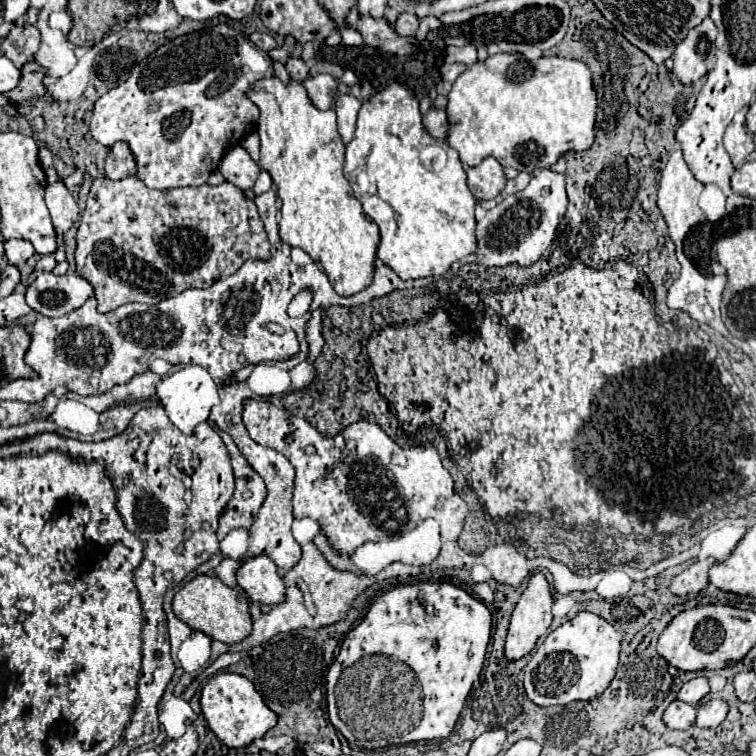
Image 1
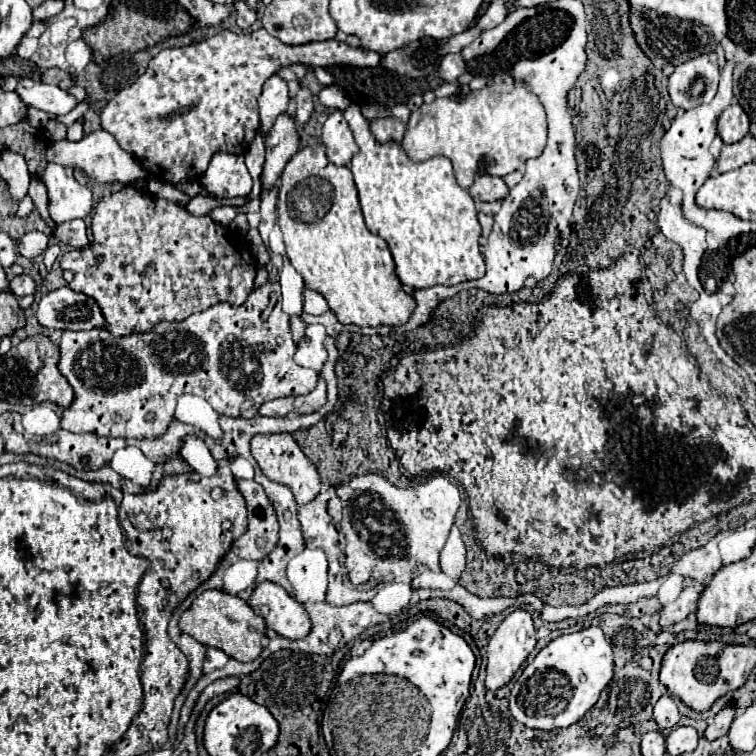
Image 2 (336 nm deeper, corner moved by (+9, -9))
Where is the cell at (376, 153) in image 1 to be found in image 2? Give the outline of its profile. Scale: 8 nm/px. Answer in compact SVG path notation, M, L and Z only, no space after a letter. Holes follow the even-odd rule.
M356 104L348 106L344 110L344 116L346 116L346 120L354 132L356 144L360 148L360 152L350 162L350 170L354 174L354 182L358 188L358 198L360 198L366 226L370 232L378 234L380 238L384 238L388 242L392 258L396 262L396 274L398 274L400 282L408 288L420 290L420 288L430 288L436 284L452 286L452 284L460 284L466 280L482 278L486 272L486 264L478 250L478 246L480 246L478 240L482 234L482 228L476 218L478 210L476 210L474 200L468 194L468 190L462 190L456 184L450 160L446 156L434 156L426 162L412 162L400 144L396 144L396 142L378 144L374 140L370 128L368 128L368 120L362 116L362 112Z

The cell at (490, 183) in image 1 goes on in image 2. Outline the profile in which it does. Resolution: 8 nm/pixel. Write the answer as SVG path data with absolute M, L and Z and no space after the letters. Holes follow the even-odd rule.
M480 174L480 176L476 176L476 180L468 192L476 202L496 202L496 200L504 200L508 196L510 188L504 184L504 180L500 176Z

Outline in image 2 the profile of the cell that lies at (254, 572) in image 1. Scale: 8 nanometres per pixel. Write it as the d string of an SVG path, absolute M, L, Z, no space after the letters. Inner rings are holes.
M272 582L258 584L248 604L256 614L260 614L266 620L266 626L272 628L278 636L298 640L310 634L312 622L308 618L308 612L278 584Z

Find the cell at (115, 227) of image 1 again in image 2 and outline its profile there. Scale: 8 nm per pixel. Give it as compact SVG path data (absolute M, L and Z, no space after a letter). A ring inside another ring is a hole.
M126 186L122 188L120 192L112 194L112 196L106 196L100 200L100 204L96 206L96 214L94 214L94 220L92 220L92 234L94 234L94 240L90 244L90 248L86 250L78 250L78 252L66 252L62 258L60 258L60 266L62 270L72 270L74 272L74 280L70 282L70 288L74 292L82 292L86 296L92 296L98 306L102 308L104 312L104 318L108 322L108 330L110 334L114 336L130 336L130 334L144 334L144 332L150 332L158 322L162 320L168 320L168 322L178 322L178 320L186 320L186 316L190 314L196 314L196 312L202 312L218 302L228 302L232 306L240 306L246 302L248 294L252 292L254 288L254 276L256 276L256 262L252 258L252 254L246 250L246 248L240 248L236 246L240 240L224 226L216 224L210 216L192 216L188 214L184 208L180 208L178 204L174 202L168 202L164 198L156 198L152 194L142 194L138 192L136 188L132 186Z

